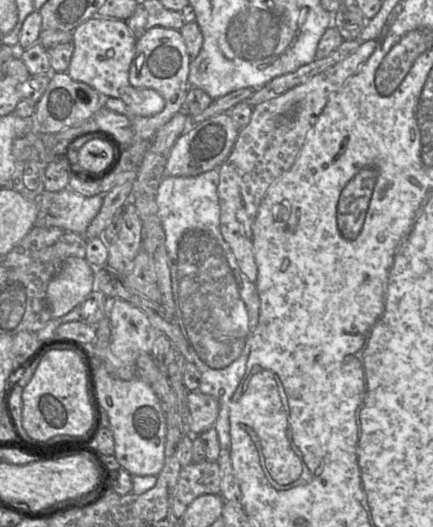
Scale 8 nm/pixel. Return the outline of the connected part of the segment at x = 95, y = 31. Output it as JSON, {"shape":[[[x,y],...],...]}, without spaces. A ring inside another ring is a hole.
{"shape":[[[93,16],[73,32],[74,52],[67,74],[76,82],[83,82],[102,97],[122,100],[137,115],[152,116],[165,106],[164,98],[154,89],[135,88],[129,82],[129,69],[135,54],[137,38],[128,28],[126,21]]]}

